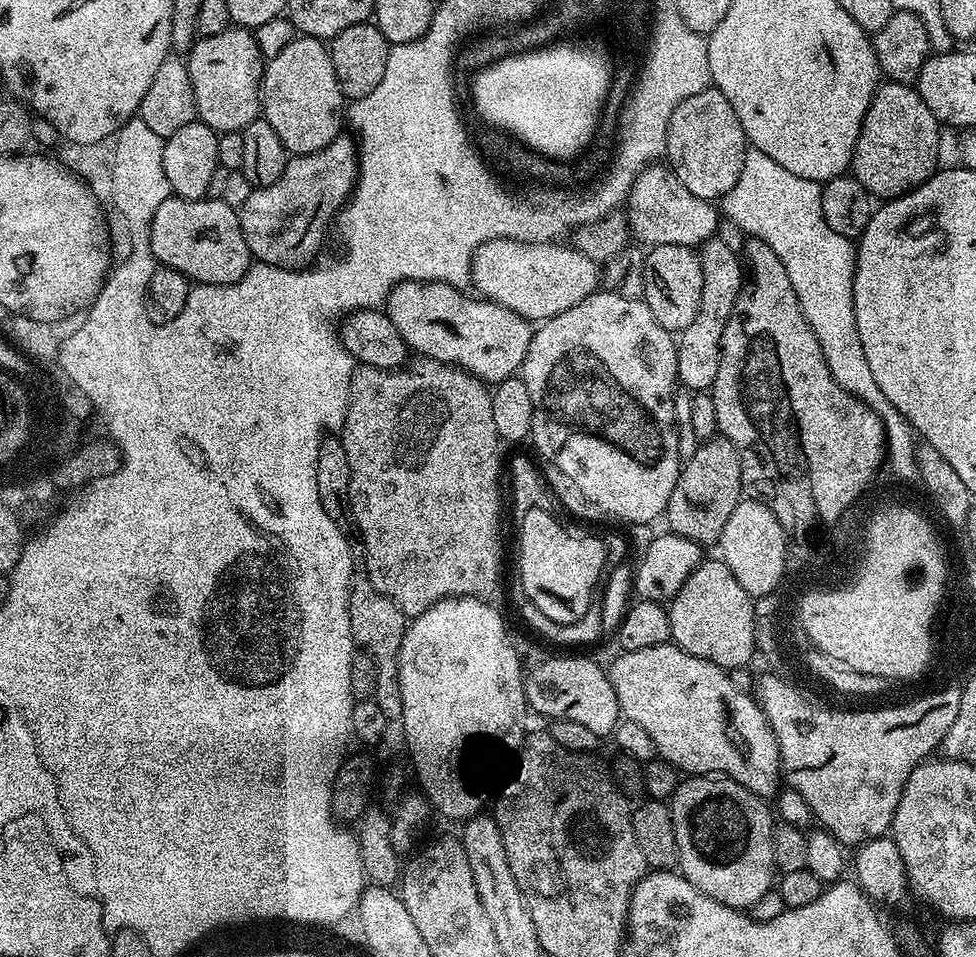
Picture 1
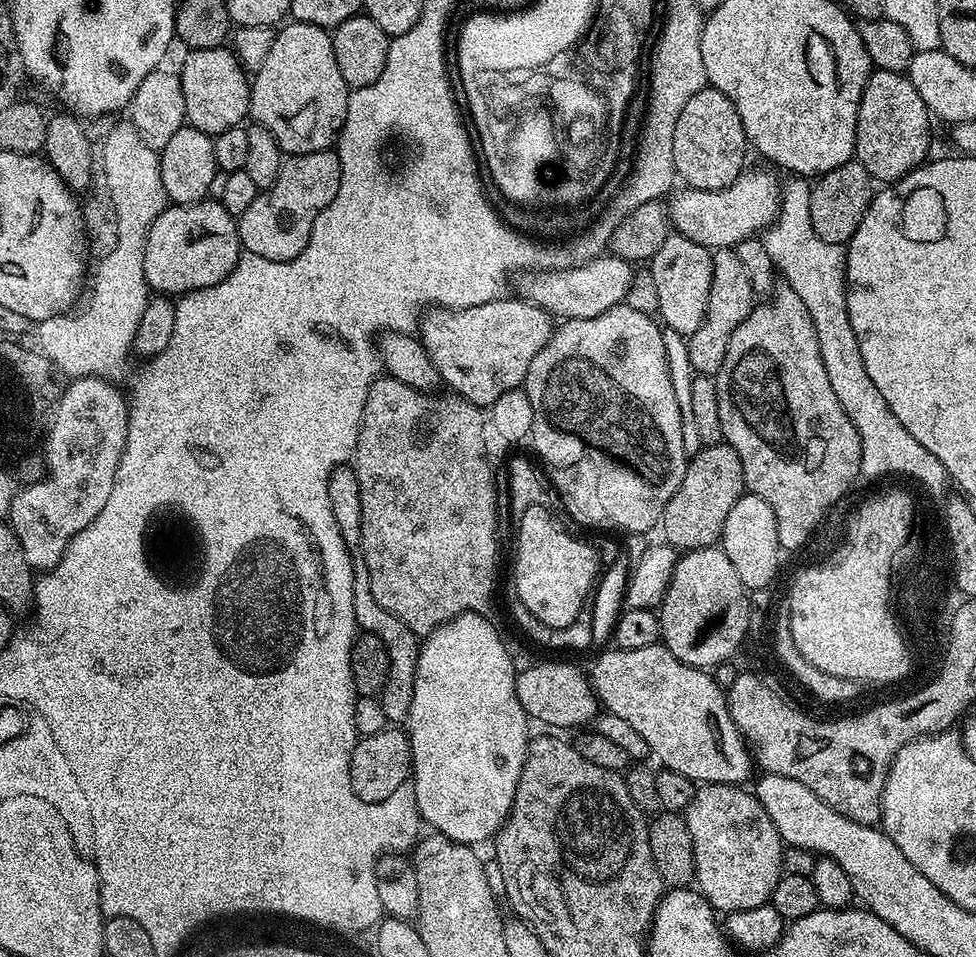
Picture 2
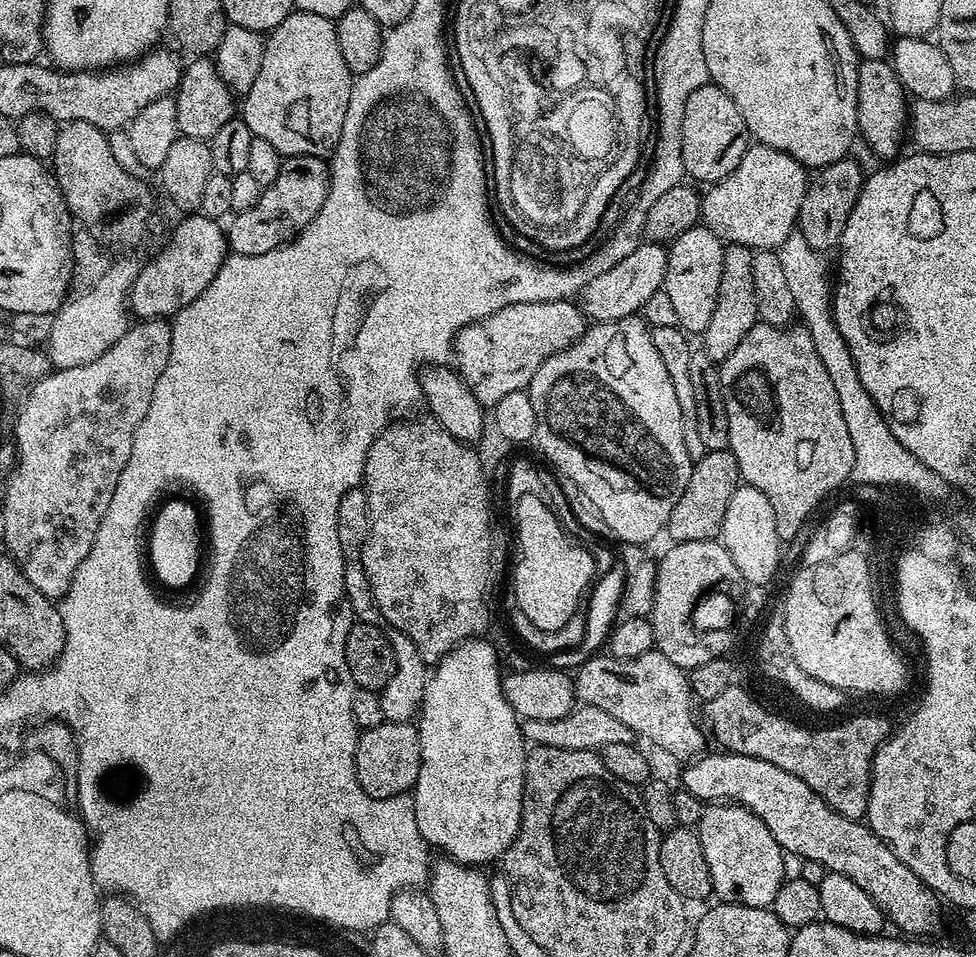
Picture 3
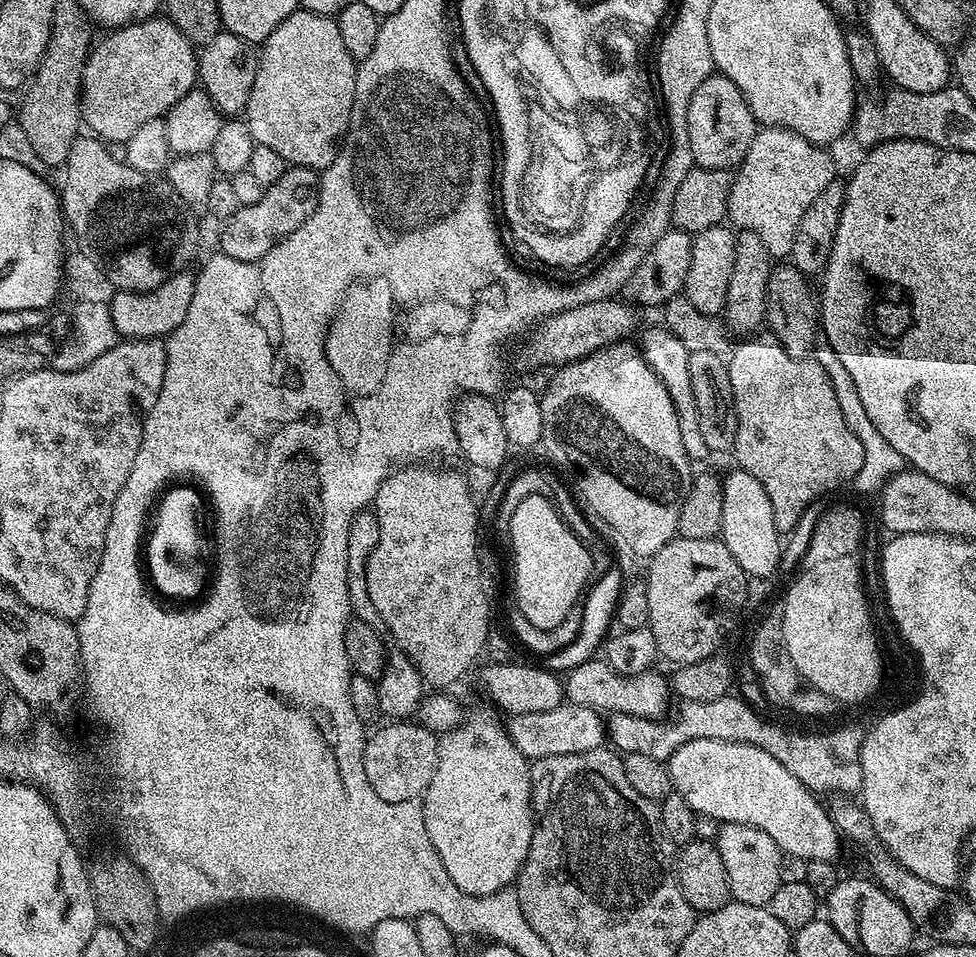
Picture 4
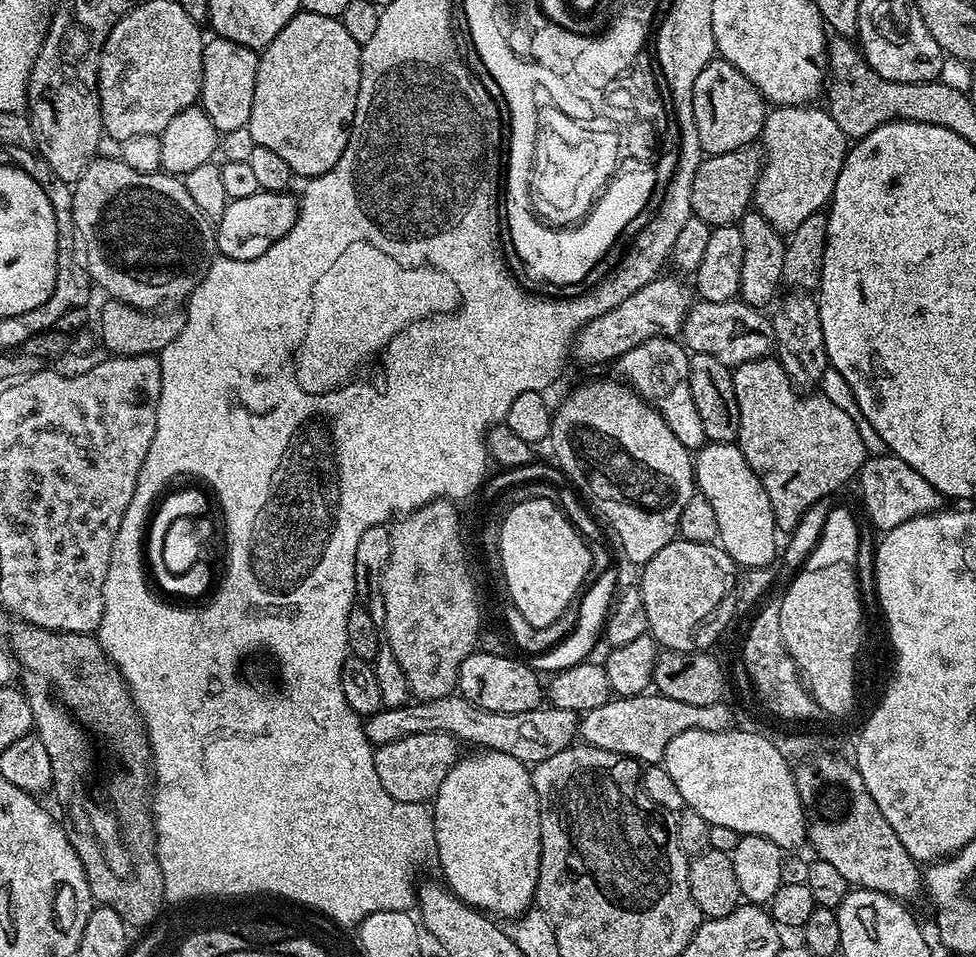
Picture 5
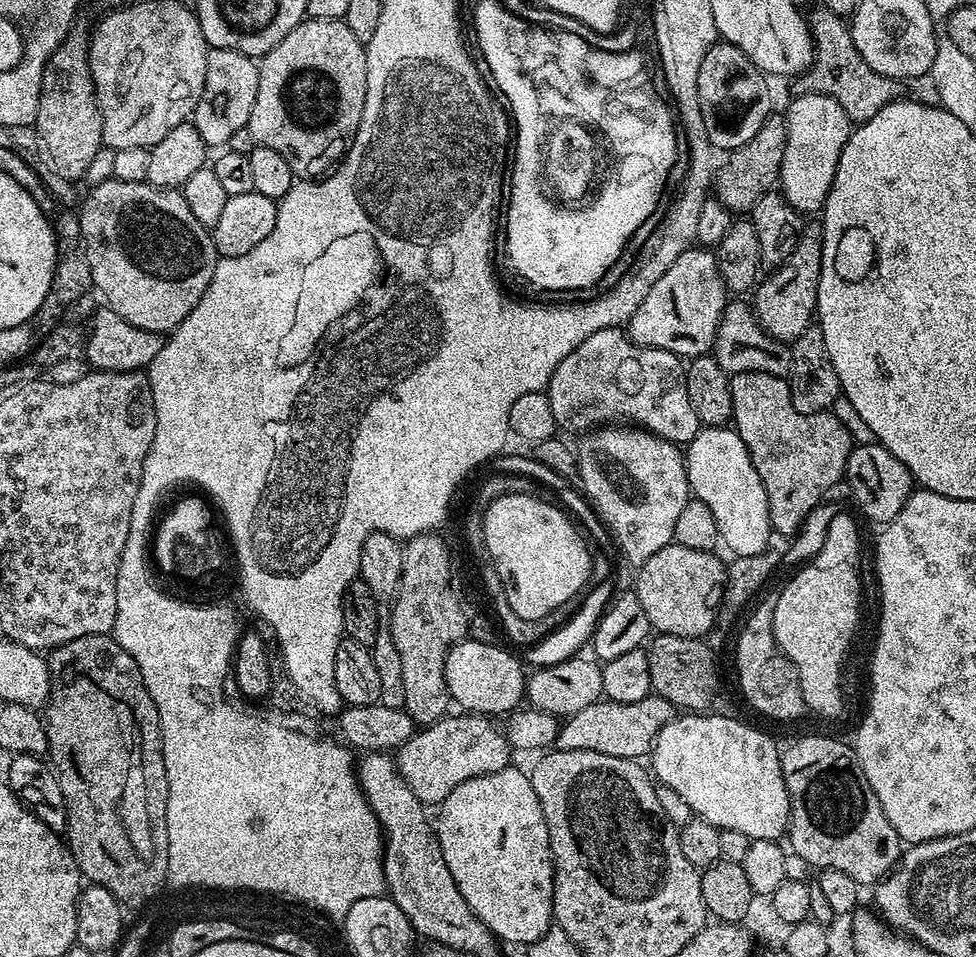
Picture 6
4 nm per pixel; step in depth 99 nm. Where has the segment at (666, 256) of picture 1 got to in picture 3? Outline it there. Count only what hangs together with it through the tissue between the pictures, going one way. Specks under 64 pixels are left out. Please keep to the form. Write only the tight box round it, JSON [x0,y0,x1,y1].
[663,226,725,334]

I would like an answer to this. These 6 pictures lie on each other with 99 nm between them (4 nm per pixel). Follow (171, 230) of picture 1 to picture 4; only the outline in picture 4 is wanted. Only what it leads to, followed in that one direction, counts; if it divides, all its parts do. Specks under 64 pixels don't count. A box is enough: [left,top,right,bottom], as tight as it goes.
[108,270,198,340]

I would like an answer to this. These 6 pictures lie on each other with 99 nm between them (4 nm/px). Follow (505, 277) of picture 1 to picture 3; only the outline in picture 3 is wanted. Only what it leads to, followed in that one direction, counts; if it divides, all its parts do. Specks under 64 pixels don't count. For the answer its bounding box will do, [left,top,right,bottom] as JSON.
[578,242,668,322]

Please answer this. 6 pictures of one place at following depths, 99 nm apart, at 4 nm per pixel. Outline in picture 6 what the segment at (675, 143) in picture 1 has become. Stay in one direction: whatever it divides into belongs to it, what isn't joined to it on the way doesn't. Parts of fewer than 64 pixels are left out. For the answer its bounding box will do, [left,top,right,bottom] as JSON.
[698,42,773,150]

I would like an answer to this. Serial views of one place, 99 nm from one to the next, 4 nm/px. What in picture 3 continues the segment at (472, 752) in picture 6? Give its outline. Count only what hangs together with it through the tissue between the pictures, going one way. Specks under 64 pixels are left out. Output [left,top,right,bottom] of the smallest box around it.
[356,723,420,801]

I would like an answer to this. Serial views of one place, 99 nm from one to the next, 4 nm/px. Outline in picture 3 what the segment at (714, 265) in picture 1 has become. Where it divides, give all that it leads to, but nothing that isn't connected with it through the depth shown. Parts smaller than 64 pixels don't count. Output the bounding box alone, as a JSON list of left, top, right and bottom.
[702,244,757,362]

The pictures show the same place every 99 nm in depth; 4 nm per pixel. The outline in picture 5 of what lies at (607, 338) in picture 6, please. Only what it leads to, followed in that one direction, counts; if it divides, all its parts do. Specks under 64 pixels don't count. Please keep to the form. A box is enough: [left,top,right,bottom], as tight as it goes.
[618,336,706,450]

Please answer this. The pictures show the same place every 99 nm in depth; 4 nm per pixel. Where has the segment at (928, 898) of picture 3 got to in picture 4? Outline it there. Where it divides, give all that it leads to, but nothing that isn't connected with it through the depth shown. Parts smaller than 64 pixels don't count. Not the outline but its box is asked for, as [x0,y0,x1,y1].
[666,738,842,862]

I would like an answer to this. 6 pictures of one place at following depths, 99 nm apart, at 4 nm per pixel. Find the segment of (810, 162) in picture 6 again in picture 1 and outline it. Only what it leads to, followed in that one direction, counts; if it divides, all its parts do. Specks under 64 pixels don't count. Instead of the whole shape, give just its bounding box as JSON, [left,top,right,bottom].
[626,162,718,248]

